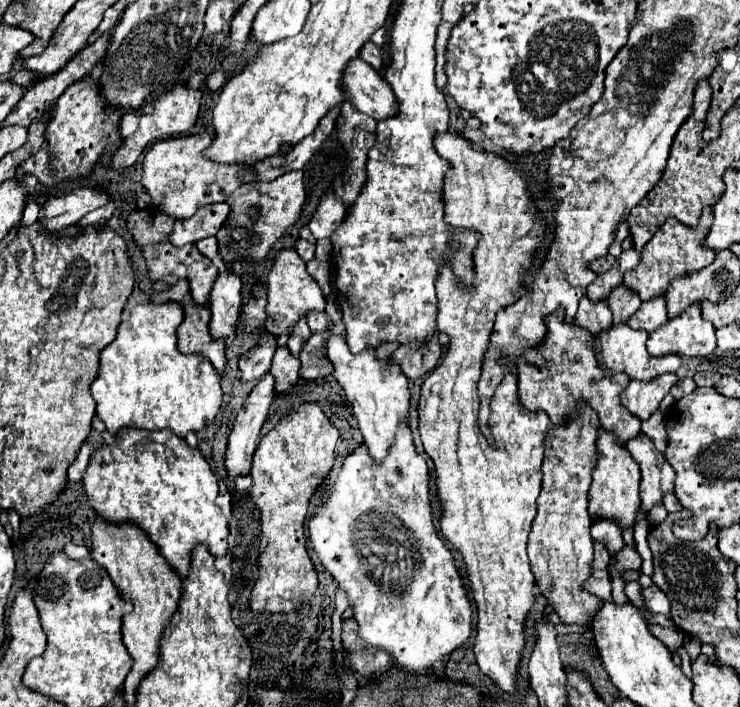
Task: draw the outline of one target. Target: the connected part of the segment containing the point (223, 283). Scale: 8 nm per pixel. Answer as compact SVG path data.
M220 274L218 284L214 284L214 292L210 294L210 334L214 340L218 338L234 338L236 324L240 318L242 304L242 280L236 274Z

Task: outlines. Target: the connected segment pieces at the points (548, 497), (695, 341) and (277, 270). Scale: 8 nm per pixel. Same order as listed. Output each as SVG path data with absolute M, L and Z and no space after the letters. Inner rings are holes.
M582 412L574 424L566 428L550 428L544 452L544 480L538 496L538 514L528 538L528 556L536 586L540 594L558 612L562 624L584 626L584 634L592 634L592 620L604 606L600 598L584 590L584 580L592 576L594 540L590 536L592 520L588 516L588 490L592 484L592 472L598 462L598 416L594 412Z
M690 306L682 316L668 320L666 328L648 336L648 352L652 356L698 356L706 358L716 350L716 330L702 320L700 306Z
M286 248L282 250L276 260L274 266L268 274L268 306L266 306L266 330L272 336L280 336L280 334L290 334L294 324L306 316L308 312L324 312L324 296L320 286L316 284L316 280L312 276L308 276L306 272L306 264L302 262L302 258L294 252L294 248Z

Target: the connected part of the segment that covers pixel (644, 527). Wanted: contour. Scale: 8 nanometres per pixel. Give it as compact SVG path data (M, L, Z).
M640 509L636 517L636 526L634 526L634 540L636 542L636 549L643 559L642 572L651 577L653 575L653 558L647 542L650 524L646 517L645 512Z

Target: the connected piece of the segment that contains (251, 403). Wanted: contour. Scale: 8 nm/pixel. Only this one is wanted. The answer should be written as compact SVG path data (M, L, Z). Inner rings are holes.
M268 372L246 398L230 432L226 450L226 468L230 478L236 478L238 474L248 474L252 454L258 446L260 428L268 416L272 400L274 400L274 376Z

